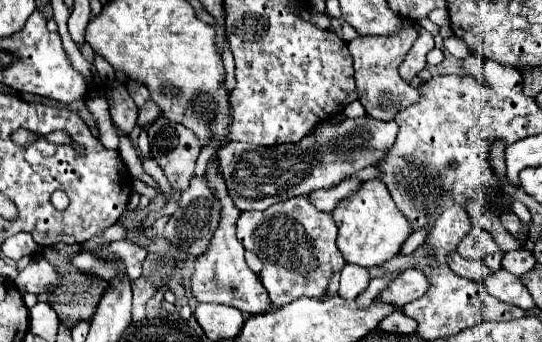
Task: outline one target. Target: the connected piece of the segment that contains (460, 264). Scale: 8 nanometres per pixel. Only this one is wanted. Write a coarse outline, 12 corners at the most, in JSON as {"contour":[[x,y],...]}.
{"contour":[[449,254],[449,268],[467,280],[485,282],[495,270],[483,260]]}

